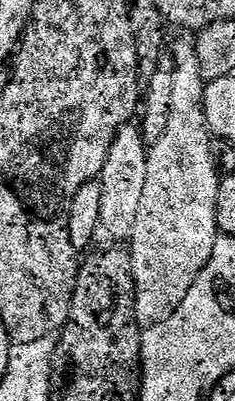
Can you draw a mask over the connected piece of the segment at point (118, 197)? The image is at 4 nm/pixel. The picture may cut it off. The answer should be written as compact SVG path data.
M131 123L119 129L100 174L102 194L96 241L102 247L129 242L136 227L136 214L140 208L140 199L144 196L144 179L148 179L148 140L136 126Z

